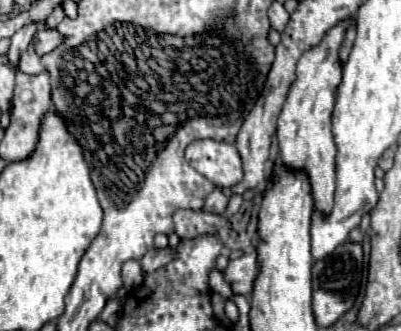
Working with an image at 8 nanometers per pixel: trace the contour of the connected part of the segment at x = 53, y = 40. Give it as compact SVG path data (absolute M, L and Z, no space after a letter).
M39 29L35 33L35 49L39 55L51 53L53 49L57 49L57 45L61 45L61 41L65 41L65 37L61 37L57 29Z

